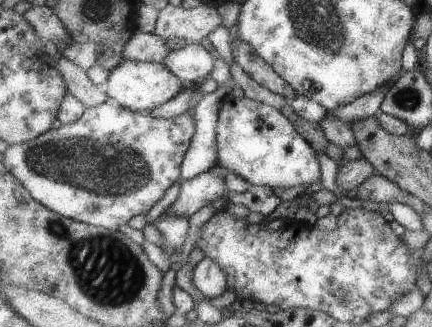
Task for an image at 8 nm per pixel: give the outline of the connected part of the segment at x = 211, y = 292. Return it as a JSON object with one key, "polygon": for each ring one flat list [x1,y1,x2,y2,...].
{"polygon":[[205,257,196,266,195,284,206,298,216,299,224,295,229,287,229,277,221,265,210,257]]}

